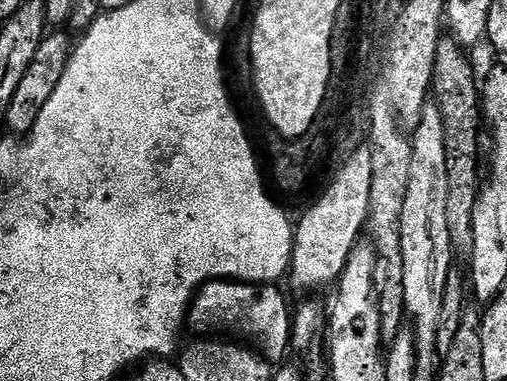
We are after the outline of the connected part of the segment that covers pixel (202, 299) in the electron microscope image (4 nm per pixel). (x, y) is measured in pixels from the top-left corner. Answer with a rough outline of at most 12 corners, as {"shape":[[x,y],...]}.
{"shape":[[244,283],[203,286],[187,324],[237,333],[265,361],[283,362],[290,309]]}

